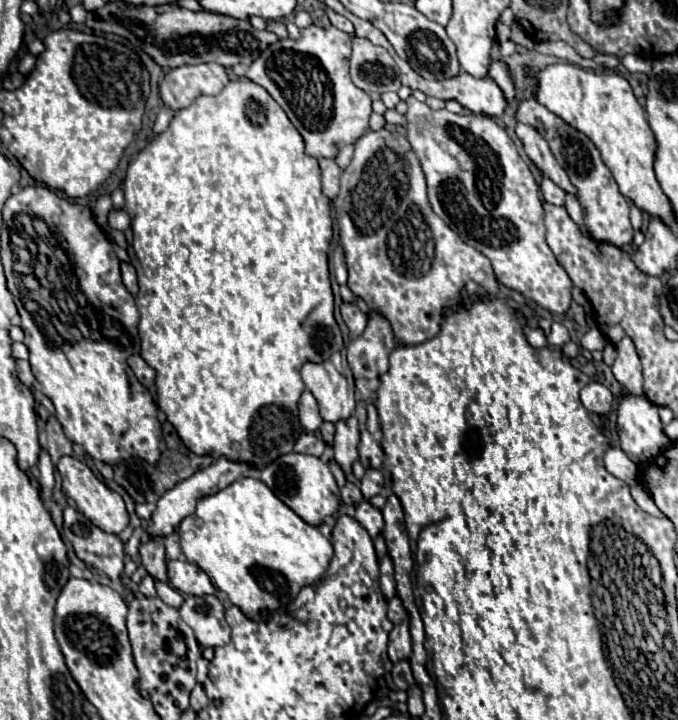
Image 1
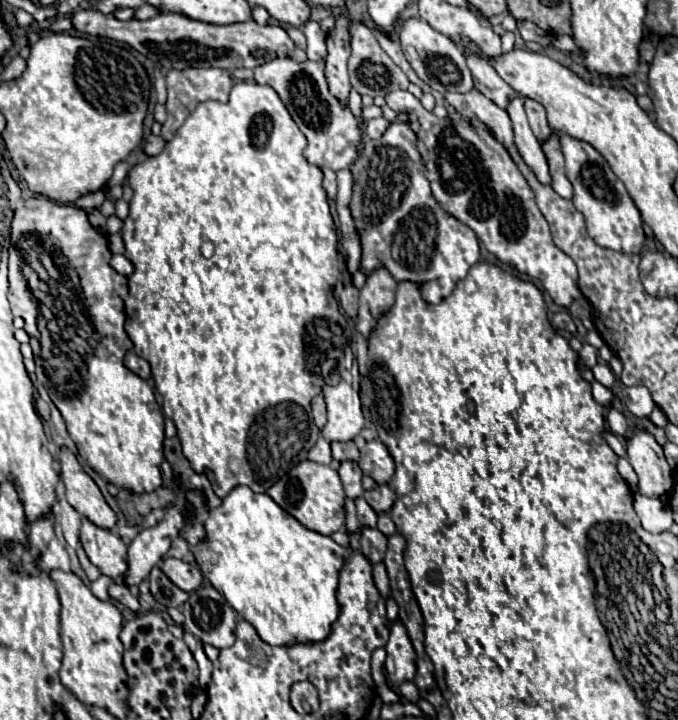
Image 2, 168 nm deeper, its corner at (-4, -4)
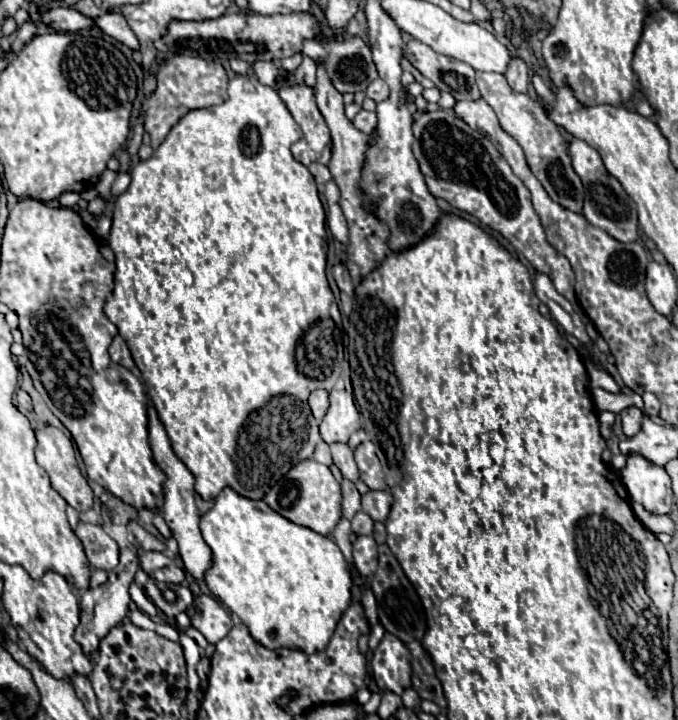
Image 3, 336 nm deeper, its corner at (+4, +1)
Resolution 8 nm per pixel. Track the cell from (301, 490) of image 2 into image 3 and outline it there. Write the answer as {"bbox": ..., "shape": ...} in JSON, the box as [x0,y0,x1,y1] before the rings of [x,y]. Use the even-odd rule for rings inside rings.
{"bbox":[264,458,342,536],"shape":[[[312,458],[296,464],[276,486],[272,486],[270,492],[264,496],[264,502],[274,512],[288,518],[290,522],[306,526],[306,528],[310,528],[322,536],[332,536],[336,524],[342,518],[340,482],[332,476],[328,466],[324,466]]]}

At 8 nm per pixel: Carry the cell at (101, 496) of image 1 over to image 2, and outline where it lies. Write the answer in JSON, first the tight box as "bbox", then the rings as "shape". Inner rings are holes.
{"bbox":[60,449,116,529],"shape":[[[62,449],[60,451],[60,467],[62,467],[62,479],[66,485],[66,499],[68,503],[86,519],[90,519],[94,525],[102,529],[114,529],[116,527],[116,513],[106,503],[102,491],[94,483],[94,479],[82,469],[78,459],[72,451]]]}

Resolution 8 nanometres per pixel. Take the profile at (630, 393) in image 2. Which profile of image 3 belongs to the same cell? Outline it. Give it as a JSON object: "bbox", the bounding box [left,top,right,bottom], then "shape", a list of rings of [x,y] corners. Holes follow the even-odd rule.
{"bbox":[622,408,642,438],"shape":[[[628,408],[622,414],[622,430],[630,438],[640,432],[640,422],[642,422],[642,412],[638,408]]]}

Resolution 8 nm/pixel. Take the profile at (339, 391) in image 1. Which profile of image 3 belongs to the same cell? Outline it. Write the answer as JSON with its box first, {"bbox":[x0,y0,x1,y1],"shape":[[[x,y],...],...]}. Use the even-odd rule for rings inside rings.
{"bbox":[320,390,360,444],"shape":[[[346,390],[330,392],[330,408],[320,422],[320,436],[326,444],[348,442],[348,438],[360,428],[360,414],[354,406],[354,396]]]}

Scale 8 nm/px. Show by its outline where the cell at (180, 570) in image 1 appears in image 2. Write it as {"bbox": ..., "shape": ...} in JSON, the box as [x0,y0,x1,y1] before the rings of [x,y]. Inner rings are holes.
{"bbox":[160,557,202,593],"shape":[[[166,557],[162,563],[160,563],[160,569],[166,573],[166,577],[178,585],[182,591],[186,593],[192,593],[194,589],[198,589],[202,585],[202,573],[196,565],[188,565],[180,559],[174,559],[174,557]]]}

